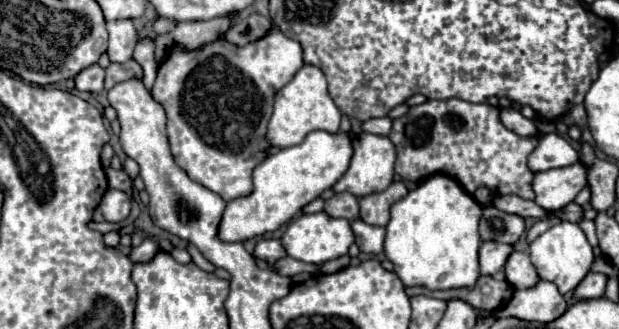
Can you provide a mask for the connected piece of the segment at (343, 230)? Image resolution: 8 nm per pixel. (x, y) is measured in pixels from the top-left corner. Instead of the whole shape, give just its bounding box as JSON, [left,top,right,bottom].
[282,211,354,263]

